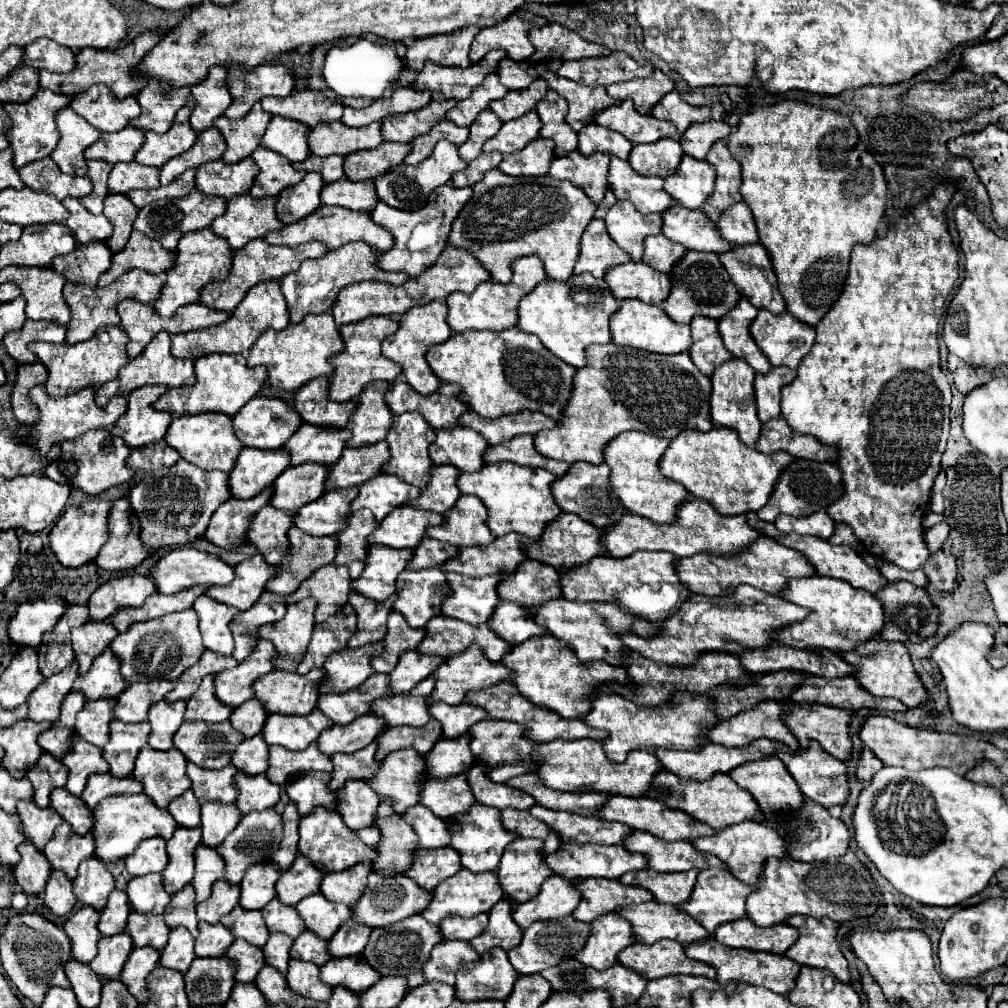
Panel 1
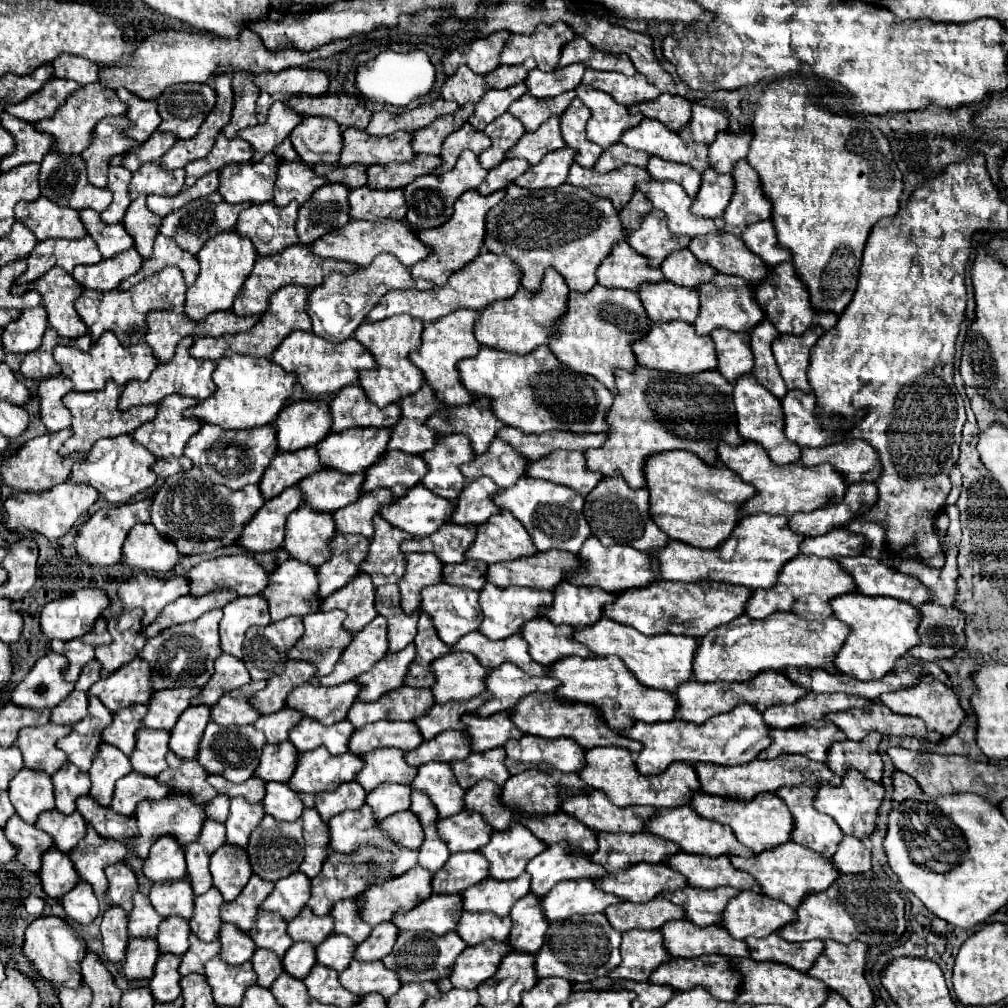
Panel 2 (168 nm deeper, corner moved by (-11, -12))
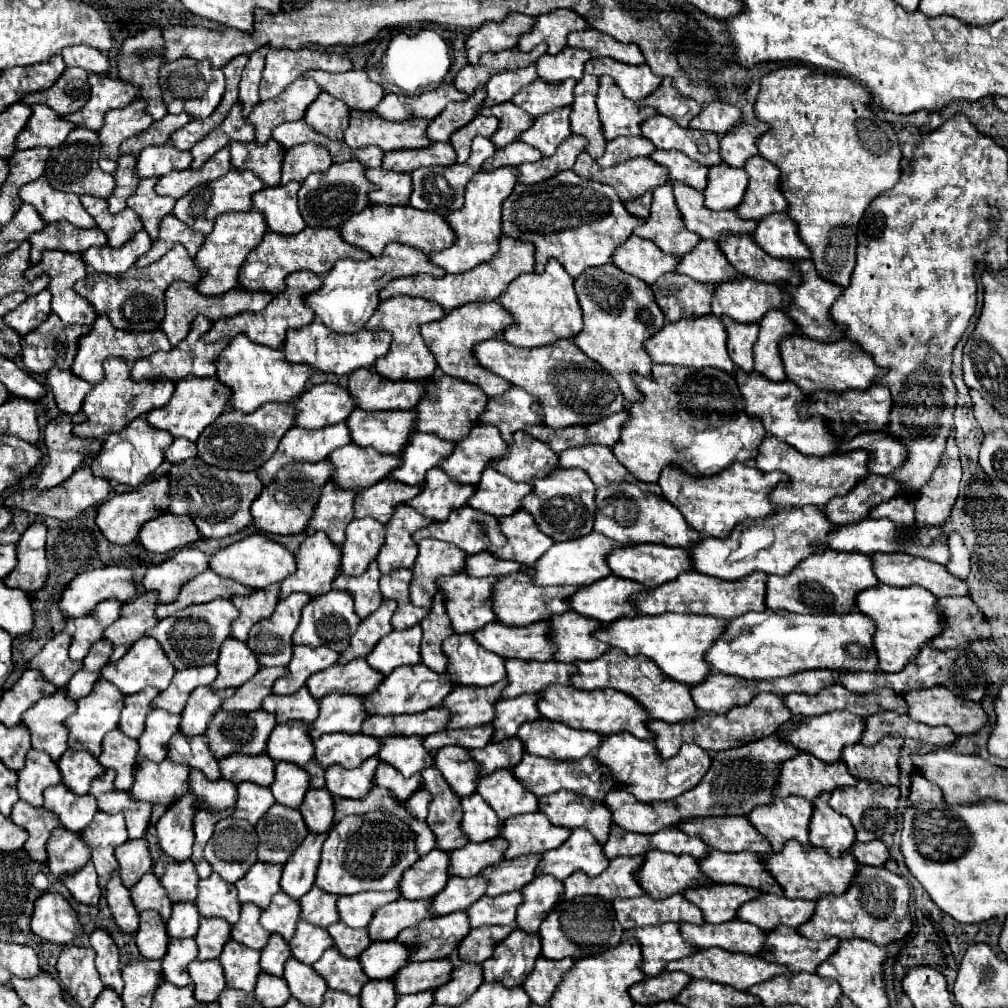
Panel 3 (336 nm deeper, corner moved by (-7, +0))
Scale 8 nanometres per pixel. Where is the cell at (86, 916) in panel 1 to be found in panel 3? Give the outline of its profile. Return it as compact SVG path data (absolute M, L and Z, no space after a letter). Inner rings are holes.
M118 872L112 874L112 878L106 886L106 898L108 898L108 906L112 910L112 916L114 916L116 924L122 928L122 932L136 932L138 924L140 924L140 916L130 898L130 890L126 890Z

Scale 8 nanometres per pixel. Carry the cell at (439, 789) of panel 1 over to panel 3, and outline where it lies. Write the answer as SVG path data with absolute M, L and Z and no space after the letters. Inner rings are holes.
M498 770L482 776L478 782L478 794L496 810L500 820L538 810L538 798L524 788L512 770Z

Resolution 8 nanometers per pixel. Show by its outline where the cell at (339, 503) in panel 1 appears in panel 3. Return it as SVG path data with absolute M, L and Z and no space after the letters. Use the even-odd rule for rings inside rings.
M386 478L368 490L364 490L354 504L354 518L372 516L378 522L388 522L394 514L394 508L406 504L414 496L418 496L422 486L408 486L394 478Z

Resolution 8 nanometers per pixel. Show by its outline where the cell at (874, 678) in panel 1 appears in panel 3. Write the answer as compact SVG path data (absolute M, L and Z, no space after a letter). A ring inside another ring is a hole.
M942 686L918 690L918 692L908 692L908 694L904 694L904 700L908 702L908 716L912 720L928 724L928 726L950 726L958 736L976 734L982 726L988 724L988 716L984 712L982 704L962 700L962 698L954 696L950 690L946 690Z

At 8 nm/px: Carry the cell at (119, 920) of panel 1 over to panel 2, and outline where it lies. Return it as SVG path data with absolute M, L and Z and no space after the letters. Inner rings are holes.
M136 894L134 908L128 916L128 936L132 936L132 938L154 936L160 922L162 922L162 918L158 916L158 912L154 912L148 896Z

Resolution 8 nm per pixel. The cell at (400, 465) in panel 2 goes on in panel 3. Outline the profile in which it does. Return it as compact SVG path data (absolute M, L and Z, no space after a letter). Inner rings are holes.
M416 432L410 444L400 454L402 468L396 468L390 476L402 480L404 484L422 484L426 480L426 472L438 466L444 458L448 458L454 452L454 448L456 444L450 440L444 440L434 434Z

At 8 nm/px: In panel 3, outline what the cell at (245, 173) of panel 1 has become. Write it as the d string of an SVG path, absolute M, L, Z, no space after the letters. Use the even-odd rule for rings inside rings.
M270 138L266 144L232 142L232 166L238 170L254 172L266 186L278 186L282 174L282 160L286 148Z

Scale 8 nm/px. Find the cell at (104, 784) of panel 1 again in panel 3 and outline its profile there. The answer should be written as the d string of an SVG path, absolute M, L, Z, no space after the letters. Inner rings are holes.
M168 758L162 762L140 760L136 768L136 782L130 792L138 800L172 806L190 790L188 776L190 768L186 768L186 764L176 764Z

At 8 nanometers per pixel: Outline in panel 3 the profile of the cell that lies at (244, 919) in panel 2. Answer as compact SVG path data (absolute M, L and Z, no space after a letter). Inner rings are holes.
M256 862L248 874L236 882L240 902L254 902L264 910L272 896L280 890L280 876L282 864Z

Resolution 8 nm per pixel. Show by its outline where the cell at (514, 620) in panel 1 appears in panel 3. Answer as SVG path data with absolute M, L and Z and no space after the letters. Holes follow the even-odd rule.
M568 612L550 620L552 640L558 644L556 660L574 664L578 660L596 660L610 650L608 644L602 644L594 638L594 632L602 630L598 620L582 616L578 612Z

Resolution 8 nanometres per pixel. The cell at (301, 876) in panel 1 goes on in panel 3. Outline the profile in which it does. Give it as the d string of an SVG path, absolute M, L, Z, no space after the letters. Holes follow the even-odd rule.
M374 810L360 816L346 816L330 830L322 844L316 886L336 896L364 890L394 890L400 884L404 870L408 870L418 858L416 834L406 822L390 812Z

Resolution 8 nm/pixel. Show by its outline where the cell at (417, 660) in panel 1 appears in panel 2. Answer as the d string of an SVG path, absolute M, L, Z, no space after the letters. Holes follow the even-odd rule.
M450 652L430 664L434 684L430 688L436 704L468 700L484 690L486 672L468 652Z

